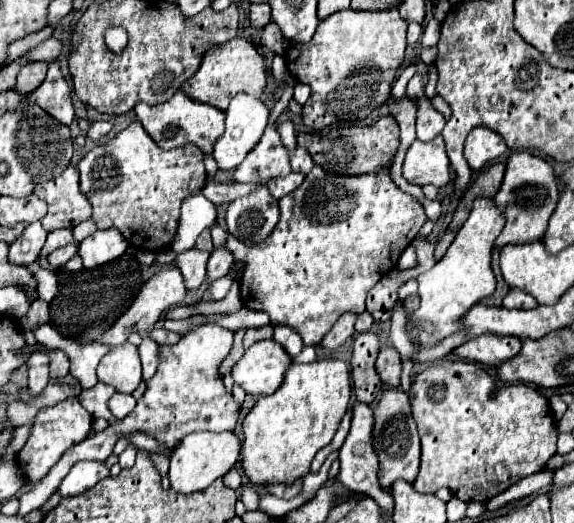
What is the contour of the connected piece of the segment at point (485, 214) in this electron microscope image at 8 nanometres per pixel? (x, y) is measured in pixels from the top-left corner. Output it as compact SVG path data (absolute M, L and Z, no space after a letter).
M477 198L473 202L473 210L467 222L457 232L453 244L445 252L445 256L427 272L417 276L419 284L419 308L409 314L411 322L431 322L433 332L427 330L417 332L419 348L433 348L443 338L455 334L463 326L463 318L471 306L481 302L483 298L495 292L495 276L491 272L491 250L493 242L505 226L503 214L497 210L493 200Z

